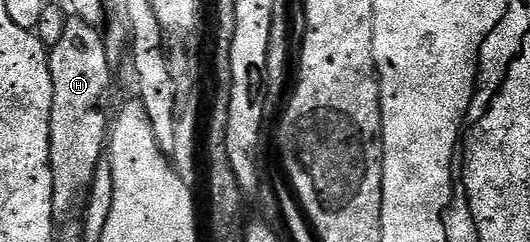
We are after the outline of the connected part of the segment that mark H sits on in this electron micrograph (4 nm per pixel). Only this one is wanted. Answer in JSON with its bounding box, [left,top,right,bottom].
[47,17,113,221]

